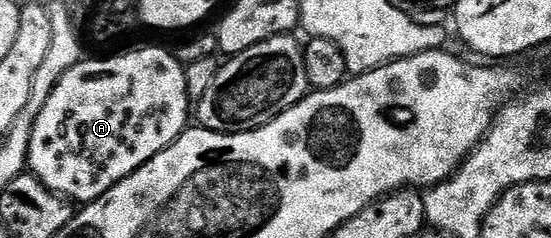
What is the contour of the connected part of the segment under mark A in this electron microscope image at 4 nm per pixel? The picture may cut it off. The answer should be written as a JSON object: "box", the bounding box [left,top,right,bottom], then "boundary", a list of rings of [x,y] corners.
{"box":[26,48,192,202],"boundary":[[[142,48],[107,60],[86,58],[60,78],[48,102],[44,102],[44,110],[34,119],[26,162],[32,175],[48,190],[71,202],[89,202],[112,190],[112,186],[164,151],[186,131],[191,120],[192,101],[187,92],[186,69],[173,51]]]}

